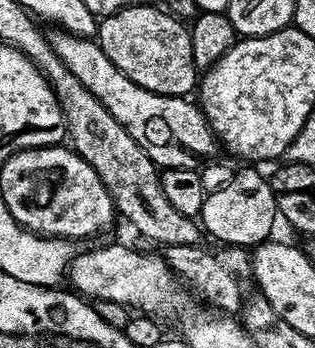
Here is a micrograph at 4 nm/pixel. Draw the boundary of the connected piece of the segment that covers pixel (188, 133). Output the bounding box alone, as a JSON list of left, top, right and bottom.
[49,30,220,169]

